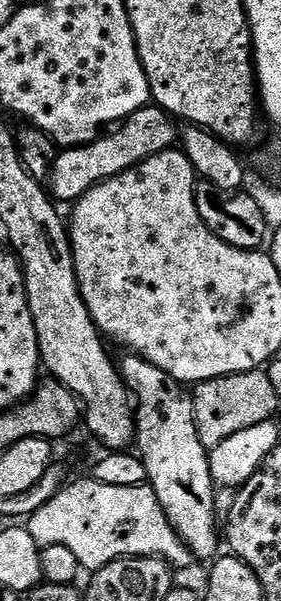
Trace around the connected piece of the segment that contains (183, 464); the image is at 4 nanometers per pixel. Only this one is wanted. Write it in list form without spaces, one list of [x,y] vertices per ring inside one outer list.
[[[127,356],[121,362],[123,381],[133,395],[135,407],[135,437],[137,439],[137,453],[142,458],[151,490],[157,496],[169,524],[181,536],[181,540],[191,549],[196,559],[214,559],[220,553],[221,530],[215,527],[217,515],[217,487],[209,472],[209,450],[204,446],[199,435],[199,425],[195,419],[195,400],[190,393],[173,376],[161,372],[152,362],[138,356]]]

